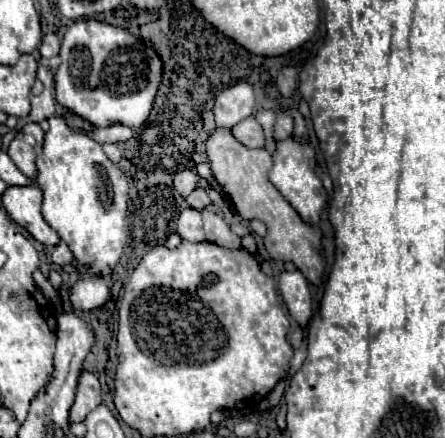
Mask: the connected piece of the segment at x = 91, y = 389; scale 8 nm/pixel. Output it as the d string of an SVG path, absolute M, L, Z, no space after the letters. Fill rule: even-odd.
M82 370L78 376L76 398L70 408L70 422L82 422L84 416L88 412L92 412L96 408L96 404L100 404L100 402L104 402L104 396L102 396L98 378L92 372Z

